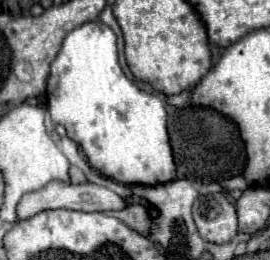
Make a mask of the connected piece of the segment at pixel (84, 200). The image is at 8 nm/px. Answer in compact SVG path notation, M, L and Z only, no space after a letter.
M48 184L40 192L32 192L32 196L24 196L20 200L20 218L34 216L36 212L48 208L68 208L80 212L108 212L108 210L124 210L128 202L120 198L116 192L96 186L96 184Z

